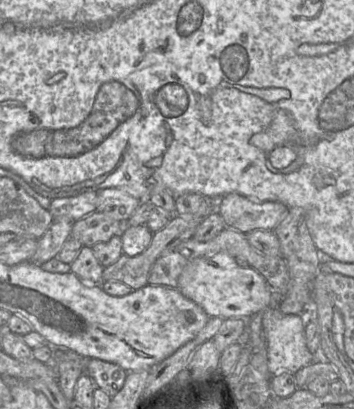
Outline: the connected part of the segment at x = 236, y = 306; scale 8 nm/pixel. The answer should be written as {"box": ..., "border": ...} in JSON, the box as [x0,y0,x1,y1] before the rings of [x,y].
{"box":[177,252,275,319],"border":[[[223,252],[192,260],[182,271],[177,289],[200,306],[209,318],[249,319],[273,306],[275,299],[274,292],[259,272],[252,267],[239,266],[235,258]]]}

